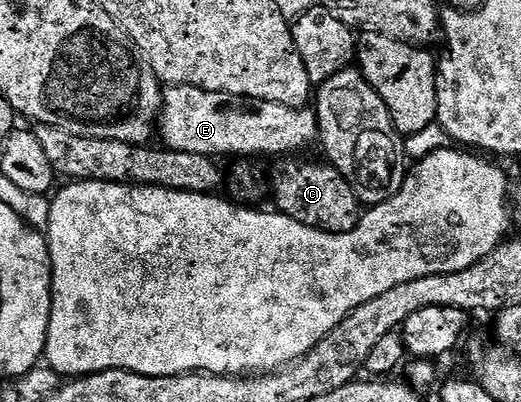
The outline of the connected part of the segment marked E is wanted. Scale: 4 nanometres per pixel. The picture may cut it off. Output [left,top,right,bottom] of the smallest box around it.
[157,83,319,157]

